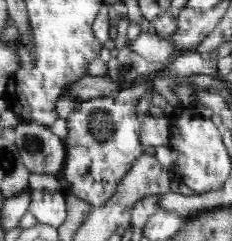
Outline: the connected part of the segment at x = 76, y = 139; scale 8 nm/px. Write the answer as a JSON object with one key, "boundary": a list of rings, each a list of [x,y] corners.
{"boundary":[[[135,82],[134,86],[119,90],[113,96],[85,99],[65,117],[67,159],[60,174],[60,178],[68,183],[65,192],[76,194],[79,199],[84,199],[93,207],[102,206],[113,197],[119,183],[133,167],[135,159],[139,159],[144,153],[139,140],[141,125],[135,108],[139,99],[145,99],[150,82]]]}

